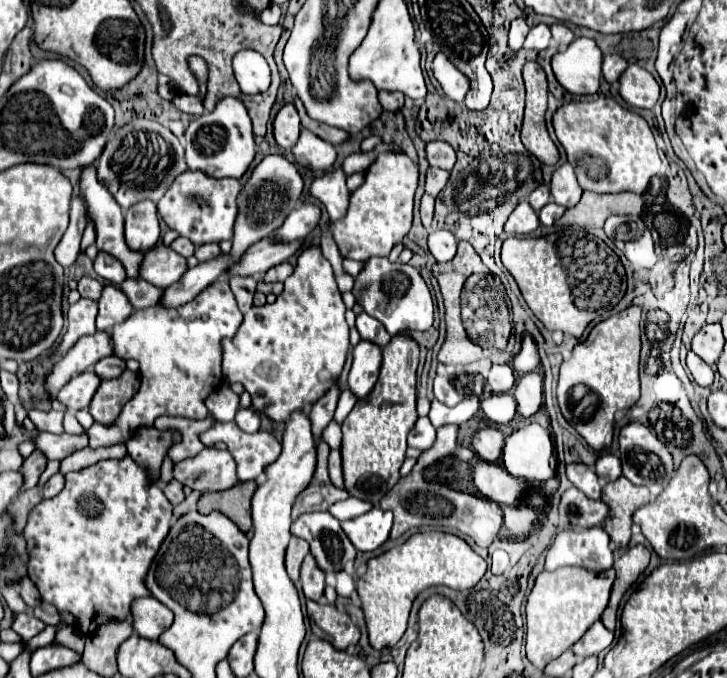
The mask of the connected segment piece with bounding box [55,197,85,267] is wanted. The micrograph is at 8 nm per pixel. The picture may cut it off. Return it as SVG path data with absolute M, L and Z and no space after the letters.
M81 199L71 201L71 223L55 249L55 259L63 267L71 267L81 253L81 235L85 229L85 207Z

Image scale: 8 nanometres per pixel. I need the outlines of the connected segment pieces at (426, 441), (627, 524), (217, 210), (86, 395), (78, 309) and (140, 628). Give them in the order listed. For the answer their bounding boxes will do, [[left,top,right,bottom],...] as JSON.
[[409,417,435,451],[601,475,651,549],[157,171,241,247],[57,371,101,411],[50,299,97,359],[131,597,173,641]]

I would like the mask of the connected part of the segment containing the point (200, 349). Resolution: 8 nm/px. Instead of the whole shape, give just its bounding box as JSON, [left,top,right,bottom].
[87,279,243,447]

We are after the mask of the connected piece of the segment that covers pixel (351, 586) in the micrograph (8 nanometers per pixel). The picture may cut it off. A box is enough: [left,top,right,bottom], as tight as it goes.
[335,571,355,597]

